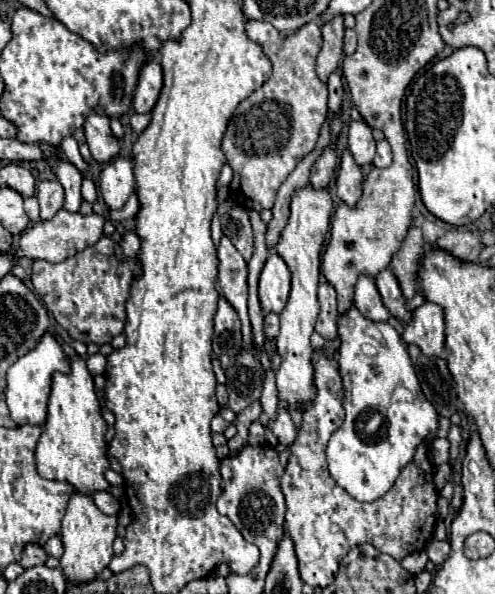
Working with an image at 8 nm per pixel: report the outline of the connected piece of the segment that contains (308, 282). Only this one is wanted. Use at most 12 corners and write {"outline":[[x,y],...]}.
{"outline":[[296,190],[276,244],[292,274],[276,350],[278,402],[316,400],[320,312],[328,190]]}

